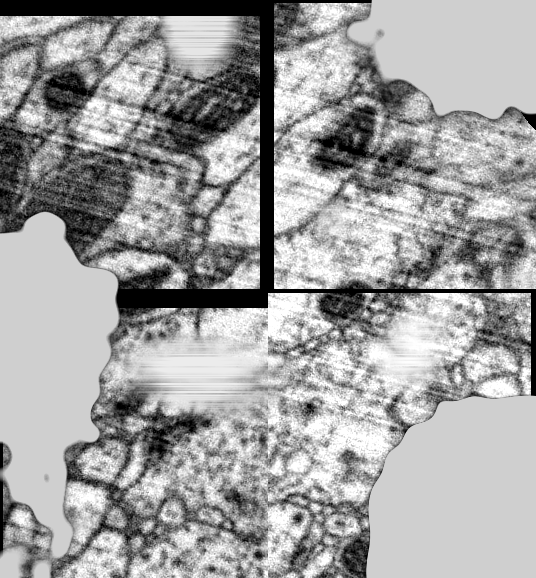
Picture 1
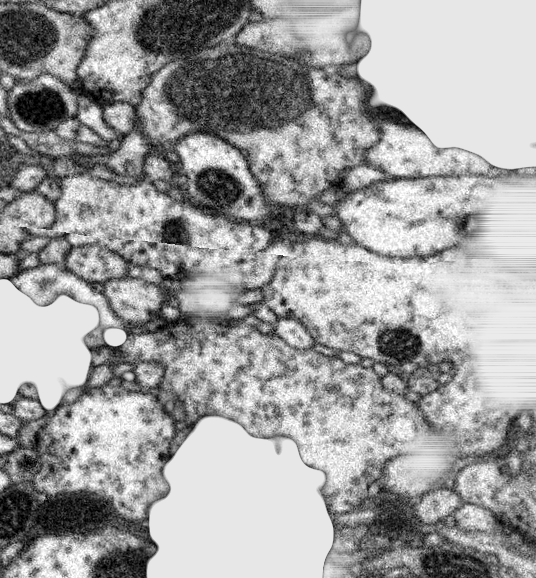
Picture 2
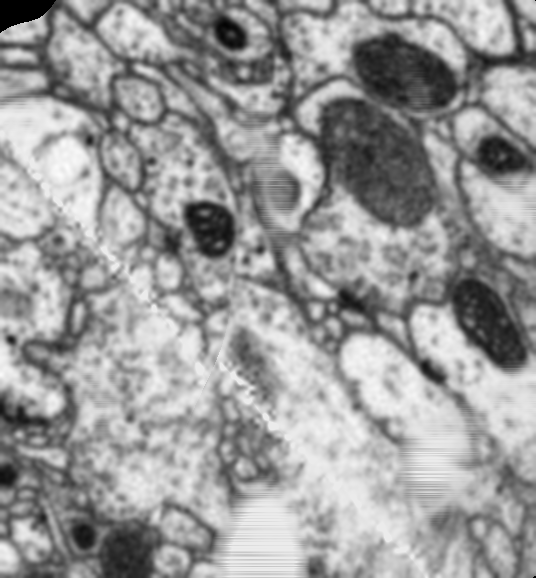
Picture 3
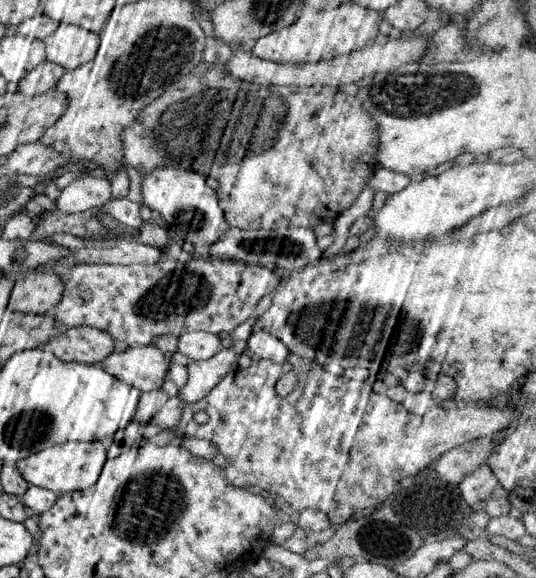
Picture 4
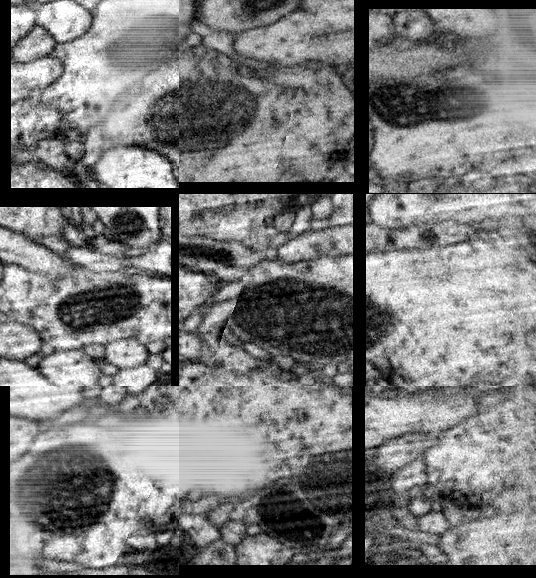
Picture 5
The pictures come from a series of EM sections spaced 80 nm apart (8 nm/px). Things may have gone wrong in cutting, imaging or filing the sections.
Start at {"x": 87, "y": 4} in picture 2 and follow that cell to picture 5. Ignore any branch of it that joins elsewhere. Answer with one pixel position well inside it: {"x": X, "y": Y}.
{"x": 36, "y": 43}

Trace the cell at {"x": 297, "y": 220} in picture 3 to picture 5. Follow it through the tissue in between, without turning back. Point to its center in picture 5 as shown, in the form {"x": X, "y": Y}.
{"x": 143, "y": 181}

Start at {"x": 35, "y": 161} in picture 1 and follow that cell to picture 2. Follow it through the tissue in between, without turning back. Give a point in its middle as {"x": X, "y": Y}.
{"x": 272, "y": 36}

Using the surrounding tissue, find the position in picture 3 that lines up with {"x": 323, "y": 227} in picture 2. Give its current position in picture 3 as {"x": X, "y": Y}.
{"x": 314, "y": 301}

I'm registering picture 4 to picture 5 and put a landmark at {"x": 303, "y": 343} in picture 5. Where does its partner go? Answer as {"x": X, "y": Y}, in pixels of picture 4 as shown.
{"x": 367, "y": 351}

